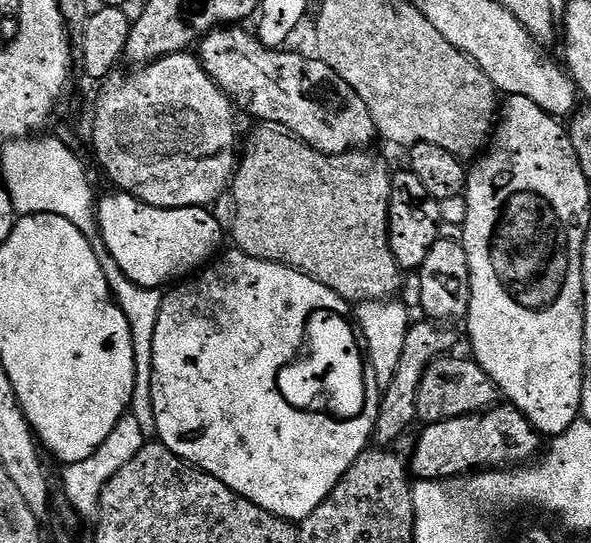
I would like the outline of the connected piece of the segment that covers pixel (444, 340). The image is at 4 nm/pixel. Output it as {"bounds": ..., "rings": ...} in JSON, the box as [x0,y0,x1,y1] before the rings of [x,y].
{"bounds":[373,320,455,447],"rings":[[[416,320],[408,329],[405,335],[405,347],[401,351],[401,363],[397,371],[393,374],[393,383],[382,390],[379,399],[379,410],[377,411],[377,423],[373,441],[379,447],[394,446],[394,441],[399,441],[407,433],[407,428],[411,424],[416,424],[419,412],[417,411],[417,387],[419,386],[419,377],[423,370],[431,365],[439,357],[446,357],[452,352],[455,345],[455,337],[451,333],[442,333],[438,324],[430,320]]]}

